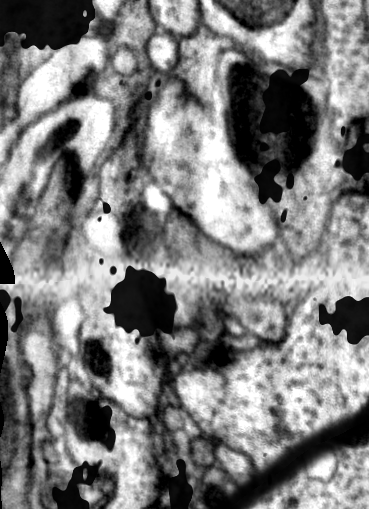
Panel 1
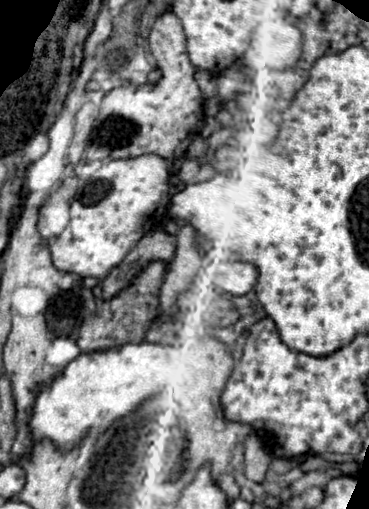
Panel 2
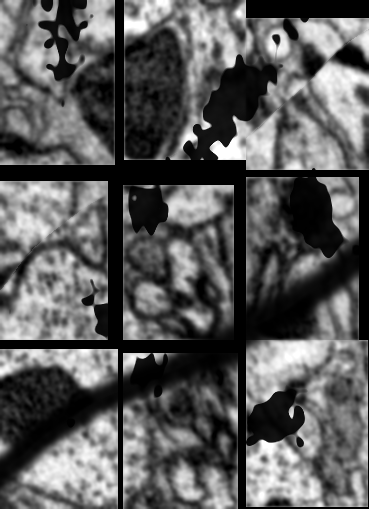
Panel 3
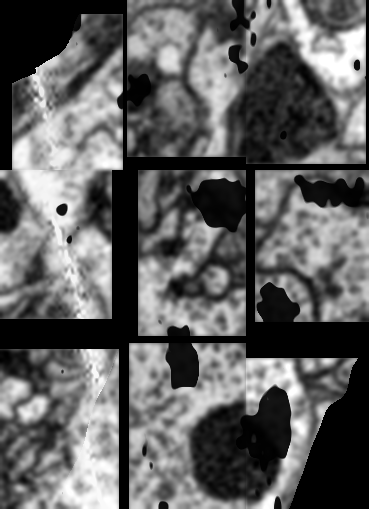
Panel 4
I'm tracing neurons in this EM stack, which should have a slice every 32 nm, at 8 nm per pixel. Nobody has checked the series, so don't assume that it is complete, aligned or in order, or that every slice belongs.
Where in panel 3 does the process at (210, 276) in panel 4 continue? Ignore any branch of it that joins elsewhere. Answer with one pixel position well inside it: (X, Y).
(153, 299)

